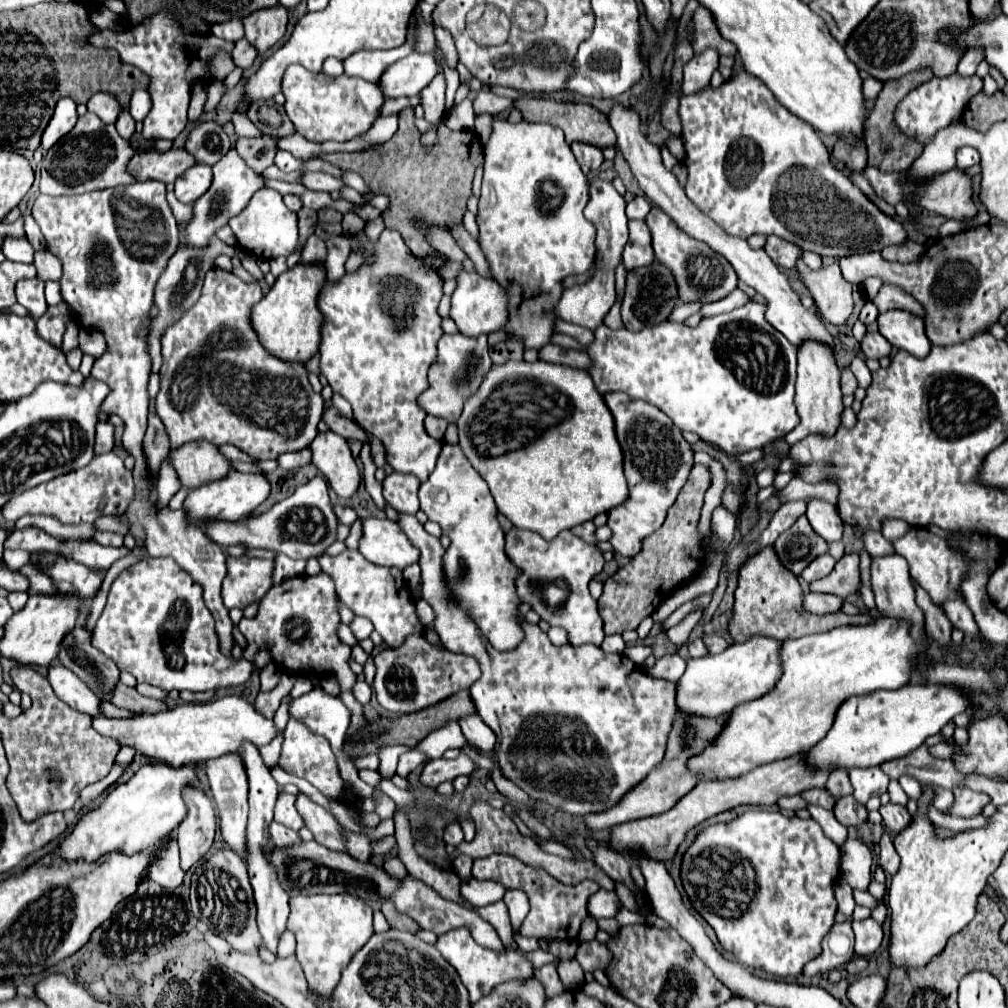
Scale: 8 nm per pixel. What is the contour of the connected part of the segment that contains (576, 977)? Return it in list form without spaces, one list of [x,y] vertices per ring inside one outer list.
[[[571,959],[571,961],[559,961],[557,971],[559,971],[559,977],[561,977],[561,981],[563,981],[563,985],[567,989],[579,989],[585,983],[583,969],[577,965],[575,959]]]

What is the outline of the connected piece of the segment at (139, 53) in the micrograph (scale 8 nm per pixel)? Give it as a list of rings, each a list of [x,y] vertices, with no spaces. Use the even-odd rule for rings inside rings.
[[[159,11],[151,19],[143,21],[137,27],[127,29],[125,33],[99,31],[89,39],[95,47],[113,47],[119,51],[121,61],[135,65],[143,73],[151,77],[149,93],[153,99],[153,107],[143,121],[143,137],[147,141],[155,139],[175,139],[187,125],[187,109],[189,109],[189,85],[199,79],[209,79],[209,59],[215,51],[225,49],[231,53],[233,43],[217,39],[215,35],[185,35],[179,23],[173,19],[171,11]]]

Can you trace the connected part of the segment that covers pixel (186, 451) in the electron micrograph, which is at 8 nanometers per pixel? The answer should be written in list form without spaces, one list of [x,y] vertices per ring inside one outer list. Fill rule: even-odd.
[[[189,441],[169,451],[169,461],[183,487],[197,489],[205,483],[225,477],[231,471],[229,461],[209,441]]]

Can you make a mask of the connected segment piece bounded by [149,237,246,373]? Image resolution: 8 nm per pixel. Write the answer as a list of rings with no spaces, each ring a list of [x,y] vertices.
[[[215,237],[207,245],[207,249],[185,249],[185,245],[181,245],[177,249],[177,253],[169,259],[167,269],[163,271],[163,275],[161,275],[161,279],[157,283],[155,305],[159,307],[159,315],[151,321],[151,333],[149,333],[149,353],[151,353],[151,359],[153,359],[153,373],[157,373],[161,369],[161,343],[159,341],[161,341],[161,335],[163,335],[165,327],[175,323],[193,303],[197,303],[197,297],[201,293],[201,285],[203,285],[205,273],[215,267],[215,259],[219,255],[237,256],[241,259],[246,253],[233,246],[225,245],[221,239]]]

